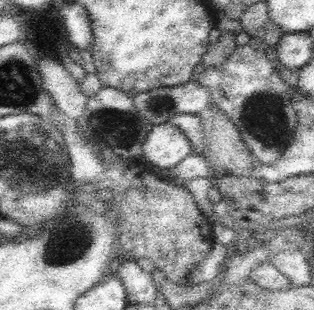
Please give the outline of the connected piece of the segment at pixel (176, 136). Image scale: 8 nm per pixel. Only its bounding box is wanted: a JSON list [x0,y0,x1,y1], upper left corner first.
[143,122,192,168]

